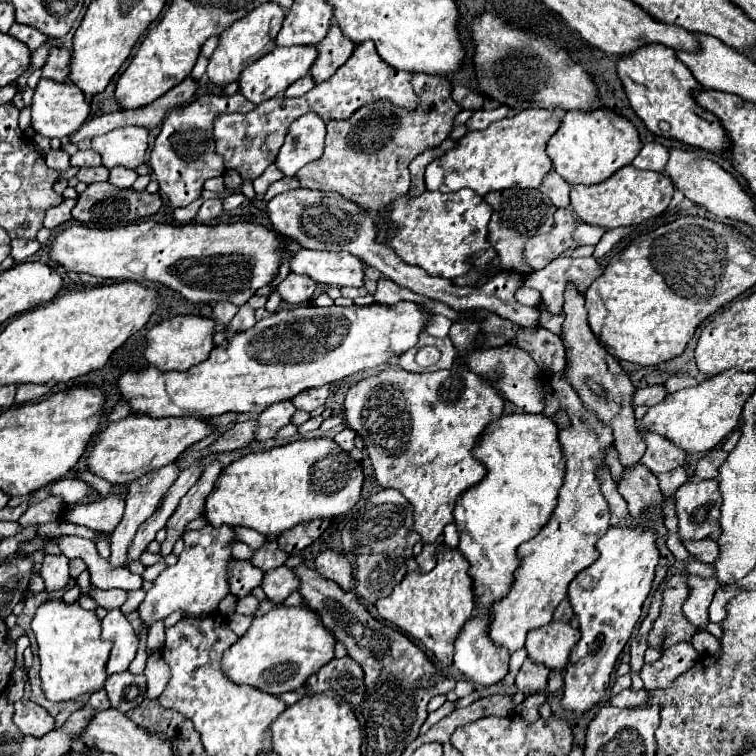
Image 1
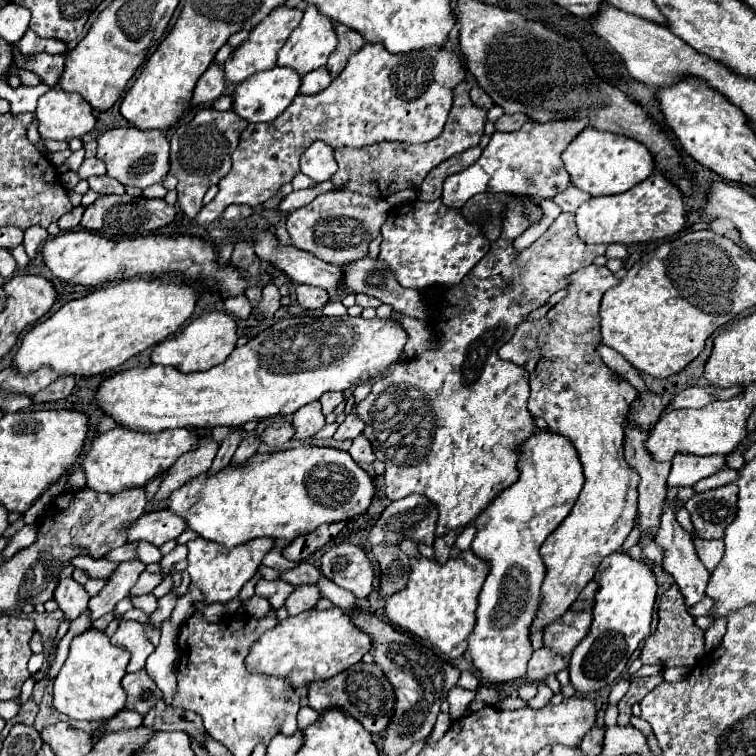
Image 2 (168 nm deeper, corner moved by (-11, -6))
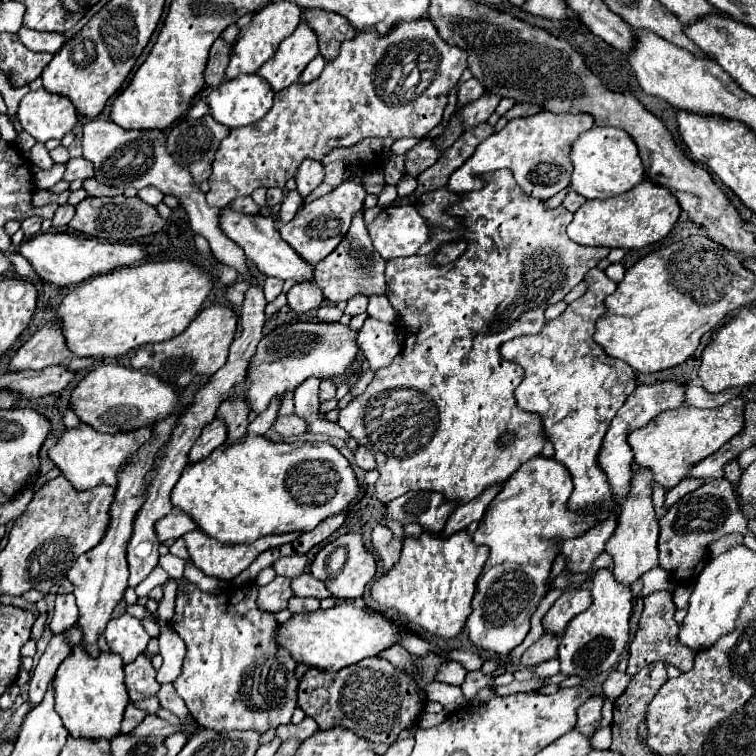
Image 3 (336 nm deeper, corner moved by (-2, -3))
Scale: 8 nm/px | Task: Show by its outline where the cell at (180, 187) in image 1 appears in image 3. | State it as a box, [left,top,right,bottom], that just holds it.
[167,113,229,185]

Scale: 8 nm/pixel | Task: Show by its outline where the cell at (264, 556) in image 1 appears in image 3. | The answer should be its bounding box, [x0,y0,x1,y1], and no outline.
[291,573,331,599]

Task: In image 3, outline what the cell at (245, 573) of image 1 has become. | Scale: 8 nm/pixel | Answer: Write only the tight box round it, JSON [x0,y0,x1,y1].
[257,577,293,613]

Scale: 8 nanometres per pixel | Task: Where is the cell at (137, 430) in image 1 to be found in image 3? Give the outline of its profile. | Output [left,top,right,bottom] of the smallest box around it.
[49,423,153,491]

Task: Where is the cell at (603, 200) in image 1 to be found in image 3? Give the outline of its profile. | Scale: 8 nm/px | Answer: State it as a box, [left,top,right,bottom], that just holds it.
[567,179,681,249]

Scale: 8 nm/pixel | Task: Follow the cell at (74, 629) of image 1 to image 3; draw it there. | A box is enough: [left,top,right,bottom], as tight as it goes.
[55,645,129,737]

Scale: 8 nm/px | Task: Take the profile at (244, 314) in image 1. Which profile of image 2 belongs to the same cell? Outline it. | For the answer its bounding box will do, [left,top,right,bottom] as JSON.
[260,282,282,318]

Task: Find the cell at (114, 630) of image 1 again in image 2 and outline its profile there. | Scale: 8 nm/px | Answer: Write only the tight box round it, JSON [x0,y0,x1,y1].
[110,620,154,672]

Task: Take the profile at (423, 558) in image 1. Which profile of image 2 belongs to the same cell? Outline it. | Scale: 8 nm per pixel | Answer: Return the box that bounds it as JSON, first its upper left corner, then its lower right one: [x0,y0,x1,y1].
[434,528,464,562]

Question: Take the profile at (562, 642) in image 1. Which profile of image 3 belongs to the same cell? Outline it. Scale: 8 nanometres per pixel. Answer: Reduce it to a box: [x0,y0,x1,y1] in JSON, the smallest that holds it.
[543,589,591,637]

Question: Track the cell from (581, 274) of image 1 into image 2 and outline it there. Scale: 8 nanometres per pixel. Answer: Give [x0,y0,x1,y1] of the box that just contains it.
[498,266,638,632]

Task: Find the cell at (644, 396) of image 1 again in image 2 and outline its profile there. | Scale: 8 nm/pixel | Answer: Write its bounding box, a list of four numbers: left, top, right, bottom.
[670,388,718,408]

